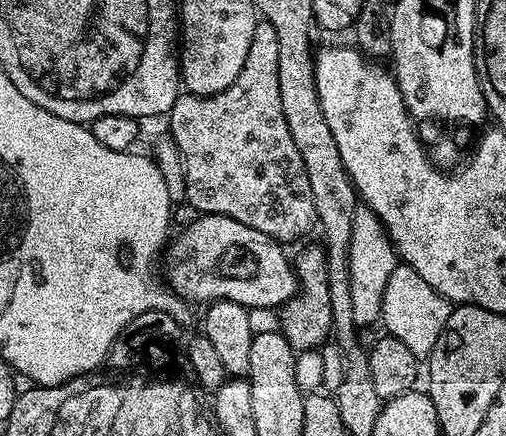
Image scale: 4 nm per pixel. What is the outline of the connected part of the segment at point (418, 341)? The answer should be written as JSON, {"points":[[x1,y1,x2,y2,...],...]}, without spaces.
{"points":[[396,265,389,277,389,285,385,285,381,323,387,326,386,334,404,343,409,353,427,357,433,345,437,345,437,337,441,337,441,329,445,329,445,321,449,321,452,310,452,304,438,295,426,281,421,281,415,270,406,265]]}

